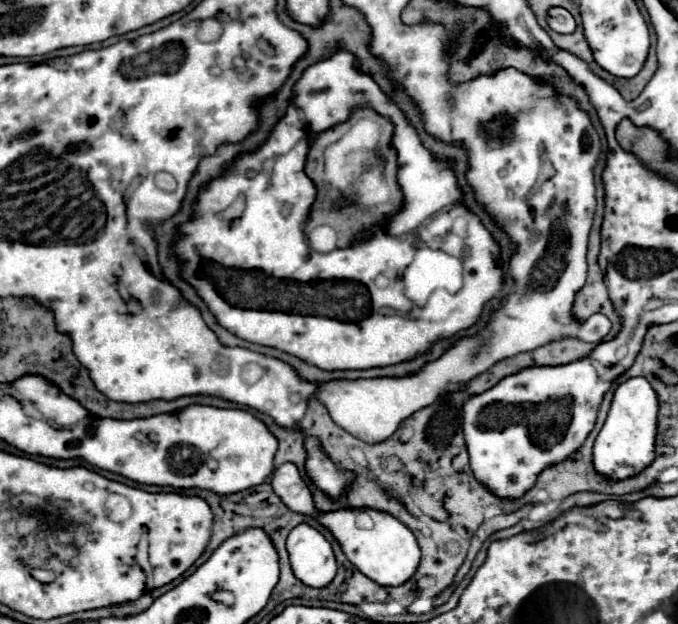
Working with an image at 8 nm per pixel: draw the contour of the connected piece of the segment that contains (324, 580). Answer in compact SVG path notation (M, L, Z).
M300 524L286 542L294 576L312 588L324 588L336 576L336 558L330 542L312 526Z

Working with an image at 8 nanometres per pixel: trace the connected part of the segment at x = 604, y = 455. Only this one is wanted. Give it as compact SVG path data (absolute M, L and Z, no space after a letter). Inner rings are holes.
M630 378L622 382L614 392L610 416L604 422L604 432L600 432L594 442L596 472L614 480L624 480L648 466L654 458L656 414L658 398L646 378Z

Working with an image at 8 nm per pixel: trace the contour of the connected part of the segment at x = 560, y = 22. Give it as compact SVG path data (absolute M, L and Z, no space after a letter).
M556 6L556 8L552 8L552 10L548 12L548 22L550 22L548 26L550 26L552 30L564 32L564 34L574 32L574 28L576 28L576 22L574 22L572 14L570 14L566 8L560 8L560 6Z

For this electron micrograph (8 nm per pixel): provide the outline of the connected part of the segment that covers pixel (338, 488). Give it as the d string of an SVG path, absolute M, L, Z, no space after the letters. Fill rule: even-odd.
M306 442L308 448L308 460L306 460L306 470L310 478L316 482L318 488L322 488L330 498L338 498L344 490L348 490L352 482L350 472L342 472L334 466L334 462L324 456L322 450L316 450L316 442Z

